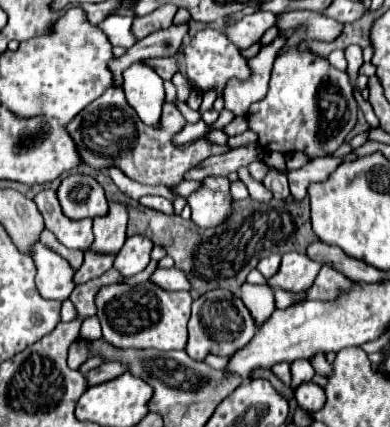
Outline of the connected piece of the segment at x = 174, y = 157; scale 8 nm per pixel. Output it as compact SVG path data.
M109 87L103 97L87 105L73 121L67 125L67 131L77 147L81 161L93 169L107 171L111 167L121 169L127 177L143 183L143 185L167 185L175 187L185 179L185 173L201 161L201 157L225 153L227 147L209 143L207 137L195 139L187 147L179 147L173 143L173 137L187 125L185 117L177 109L175 103L165 101L163 113L157 125L145 125L135 109L127 103L121 87Z

